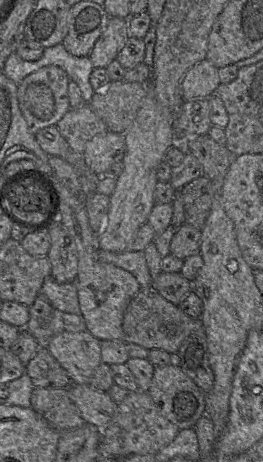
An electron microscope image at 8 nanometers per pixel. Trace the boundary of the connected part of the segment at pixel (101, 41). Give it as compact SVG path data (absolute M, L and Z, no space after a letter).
M109 17L106 28L89 54L93 67L106 68L116 60L128 38L128 19Z

